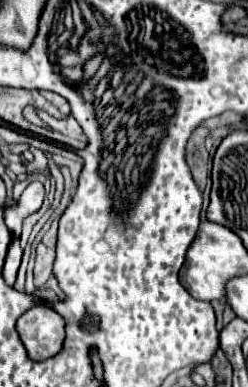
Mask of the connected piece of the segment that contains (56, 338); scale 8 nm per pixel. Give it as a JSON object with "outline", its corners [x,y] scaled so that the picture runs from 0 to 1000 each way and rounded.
{"outline":[[[149,788],[69,829],[77,871],[133,933],[230,917],[254,897],[262,829],[190,788]]]}

